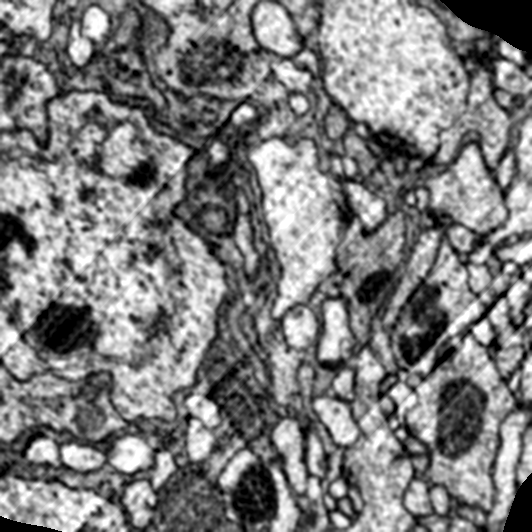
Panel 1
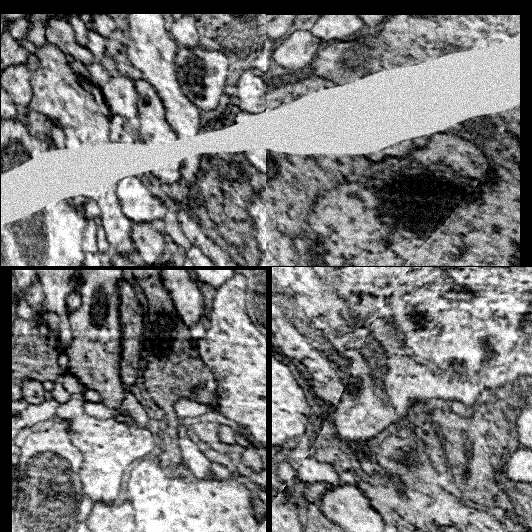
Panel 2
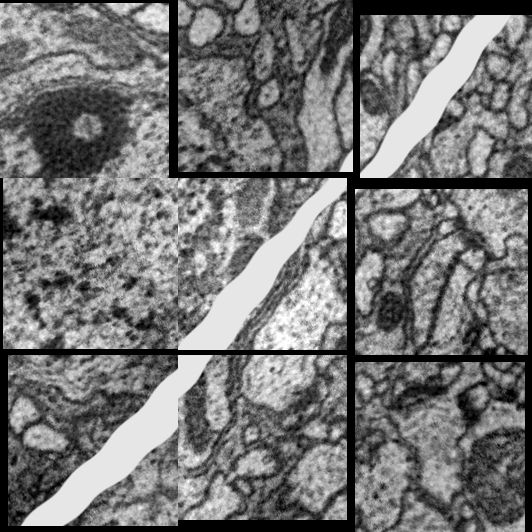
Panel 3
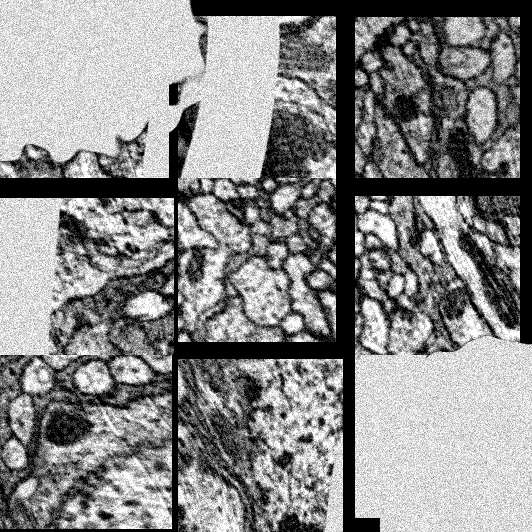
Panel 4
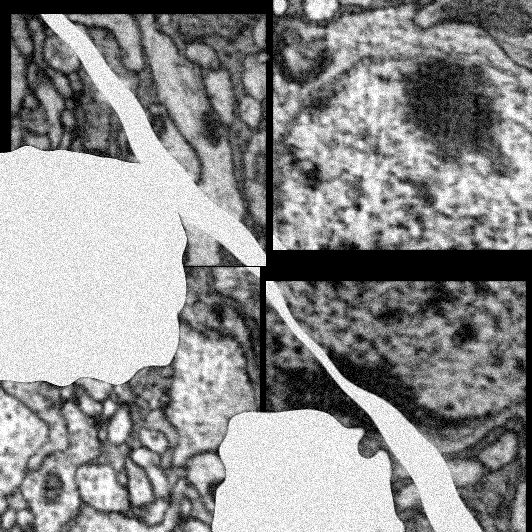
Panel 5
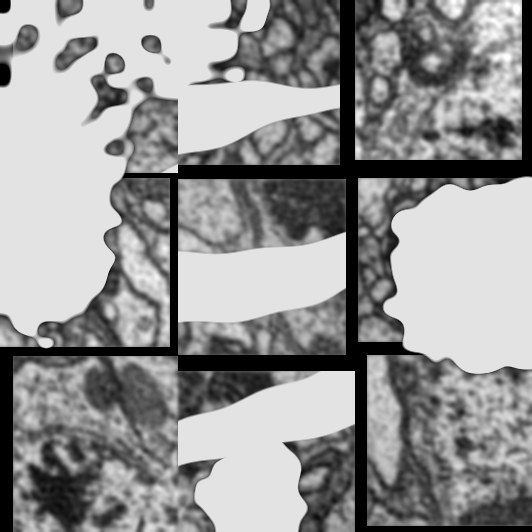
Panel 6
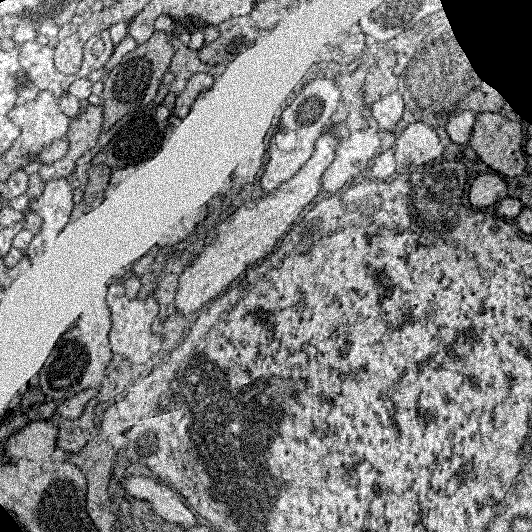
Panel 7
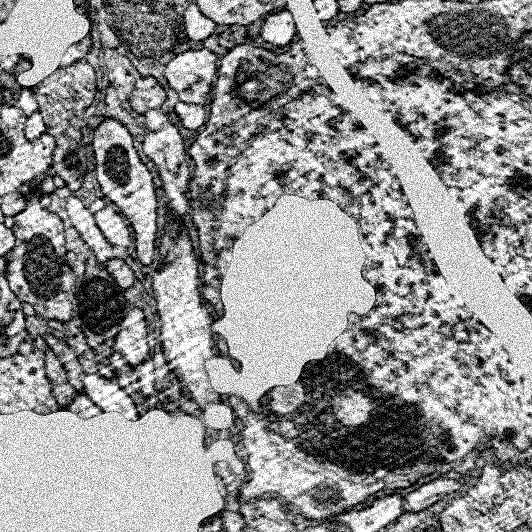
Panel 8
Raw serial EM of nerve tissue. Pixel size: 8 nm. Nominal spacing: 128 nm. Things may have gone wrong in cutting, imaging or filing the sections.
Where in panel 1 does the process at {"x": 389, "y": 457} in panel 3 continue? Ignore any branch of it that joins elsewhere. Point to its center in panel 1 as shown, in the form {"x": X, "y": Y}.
{"x": 389, "y": 62}

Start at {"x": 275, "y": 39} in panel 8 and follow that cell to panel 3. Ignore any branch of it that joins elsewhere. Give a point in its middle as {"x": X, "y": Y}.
{"x": 207, "y": 25}

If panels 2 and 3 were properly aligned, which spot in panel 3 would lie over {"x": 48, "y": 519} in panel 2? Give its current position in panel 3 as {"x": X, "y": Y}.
{"x": 495, "y": 502}

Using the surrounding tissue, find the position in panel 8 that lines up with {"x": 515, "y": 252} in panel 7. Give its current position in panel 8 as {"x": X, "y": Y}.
{"x": 375, "y": 26}

